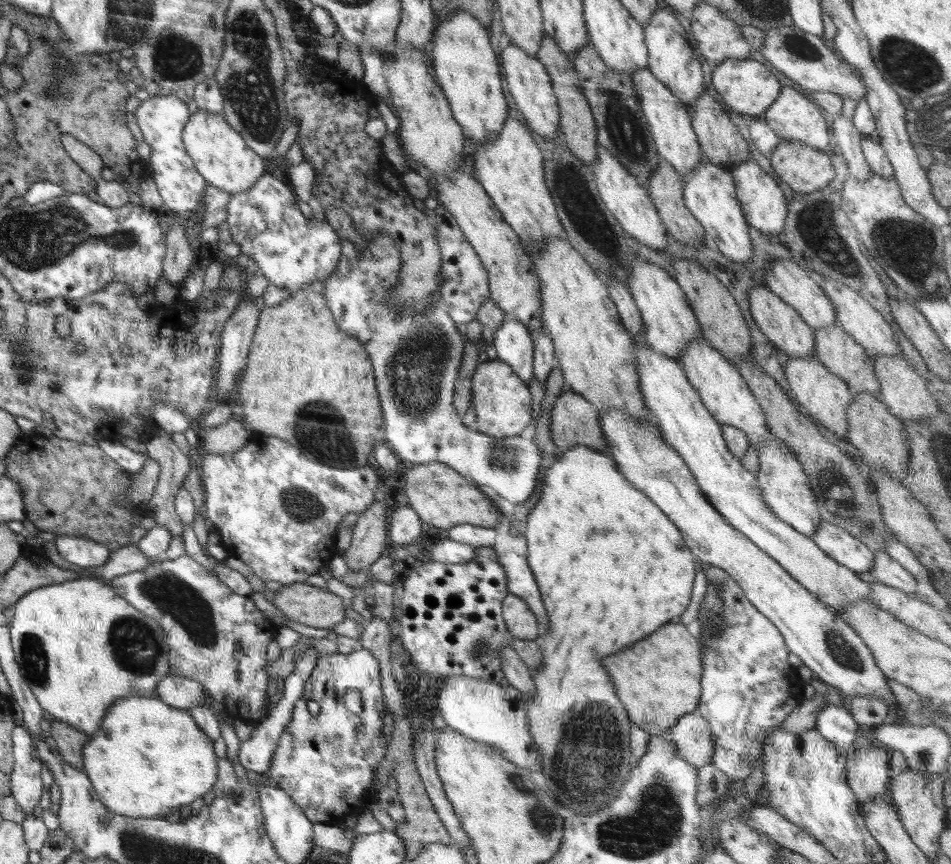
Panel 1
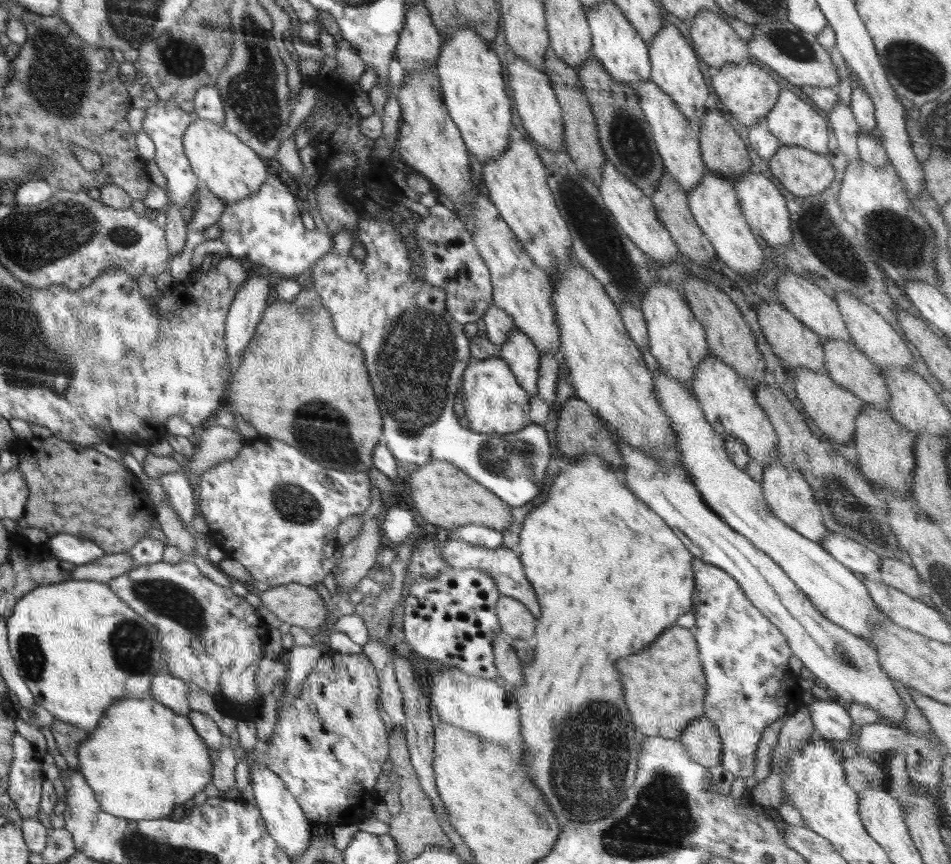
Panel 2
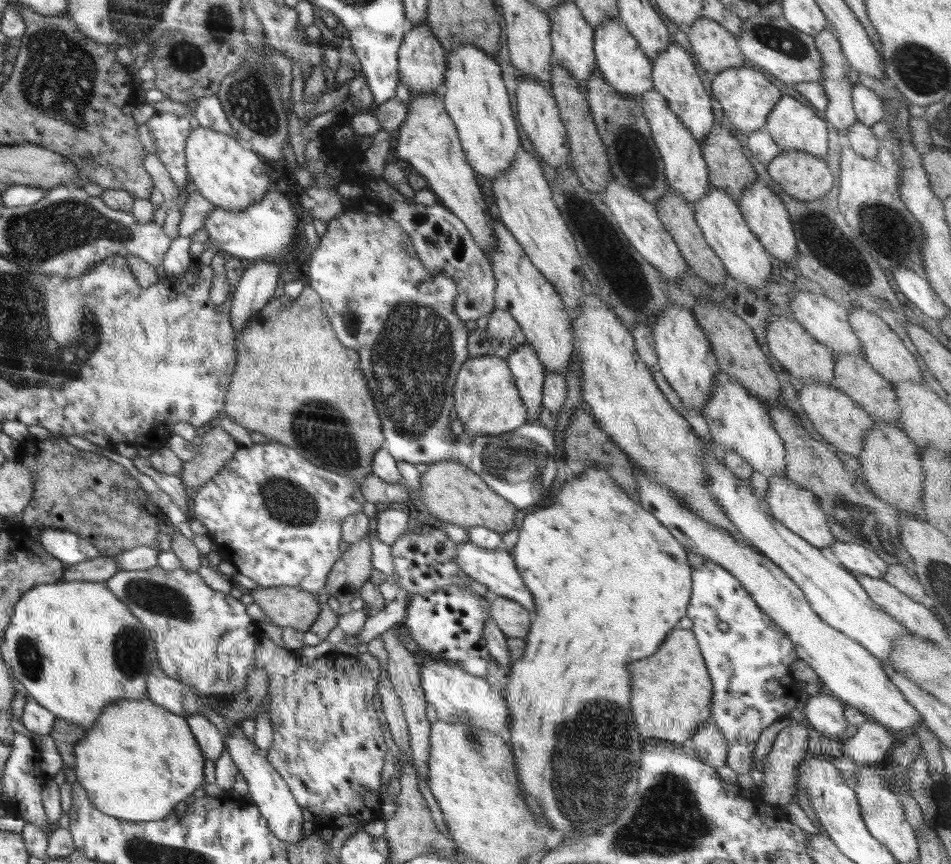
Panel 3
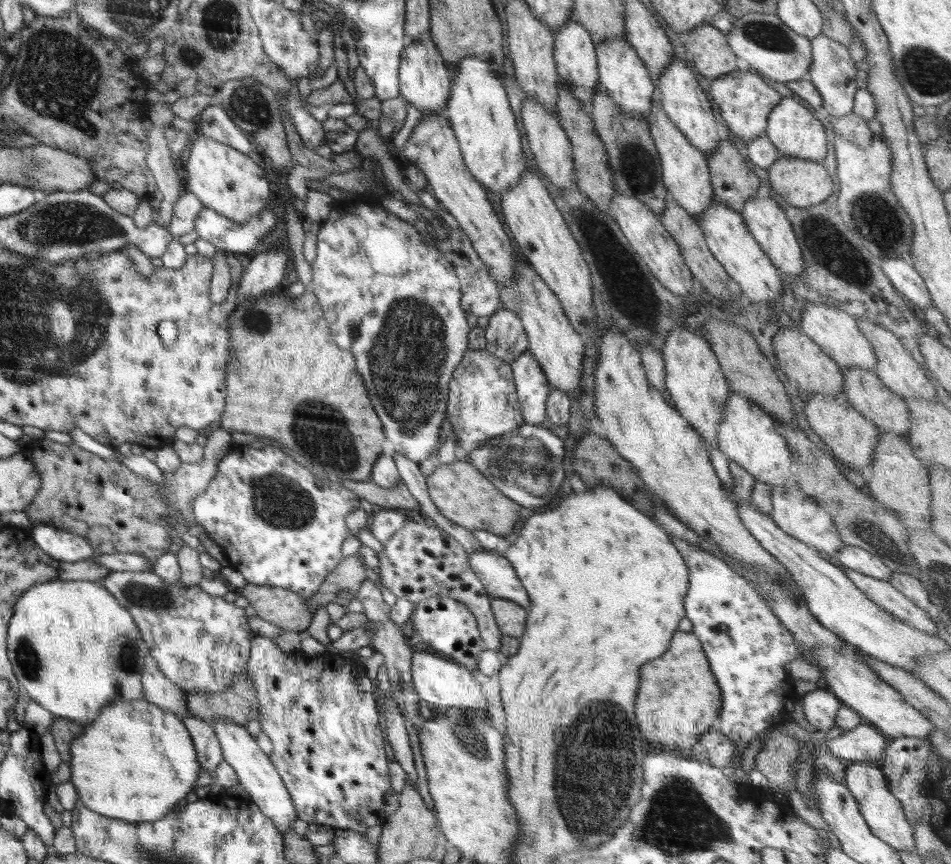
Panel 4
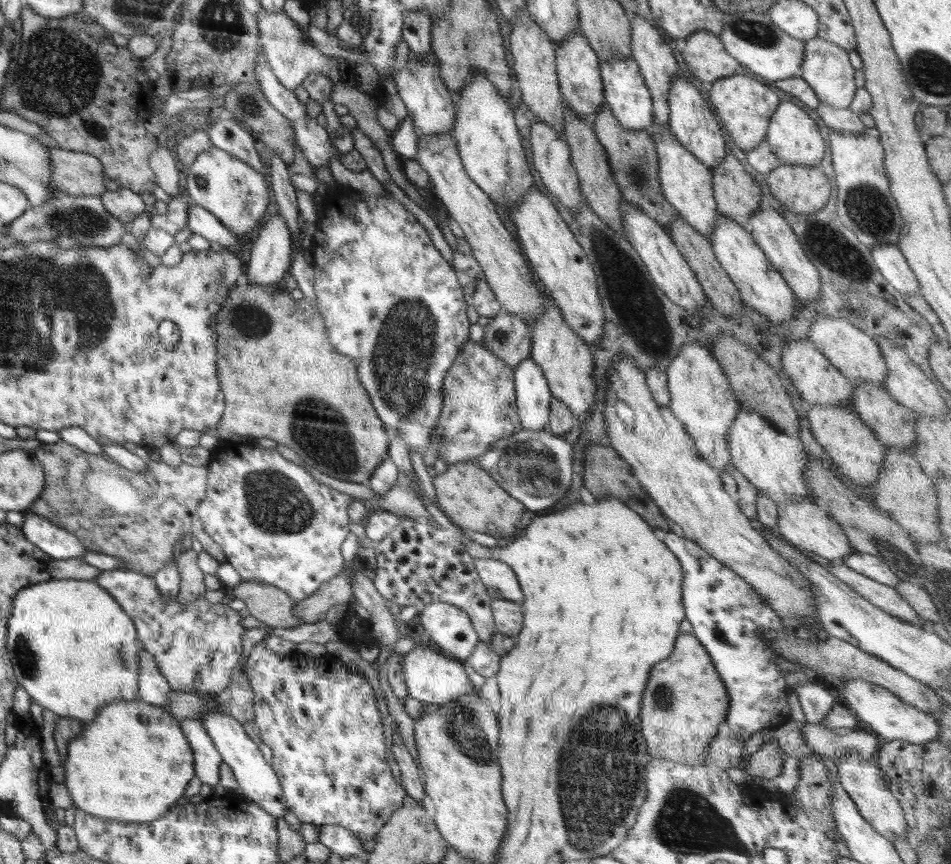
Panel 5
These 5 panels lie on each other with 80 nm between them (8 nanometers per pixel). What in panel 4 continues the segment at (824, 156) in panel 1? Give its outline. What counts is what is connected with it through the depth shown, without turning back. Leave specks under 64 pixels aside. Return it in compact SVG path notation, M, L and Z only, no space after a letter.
M782 157L768 174L772 190L796 208L820 204L834 192L834 183L820 161Z

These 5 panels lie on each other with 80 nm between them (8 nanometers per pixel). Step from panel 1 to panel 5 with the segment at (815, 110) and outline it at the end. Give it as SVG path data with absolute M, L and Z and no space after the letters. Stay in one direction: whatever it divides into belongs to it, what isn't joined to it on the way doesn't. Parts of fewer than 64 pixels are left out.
M782 101L777 107L771 117L765 141L770 144L774 156L783 164L818 166L826 150L826 142L820 135L816 122L802 108L790 102Z

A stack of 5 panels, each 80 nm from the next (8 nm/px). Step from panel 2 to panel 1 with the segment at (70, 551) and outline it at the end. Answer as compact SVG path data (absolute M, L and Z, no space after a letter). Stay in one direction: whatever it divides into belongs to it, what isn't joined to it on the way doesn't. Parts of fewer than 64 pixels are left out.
M57 535L55 544L62 558L82 568L98 568L108 564L113 555L108 545L86 537Z

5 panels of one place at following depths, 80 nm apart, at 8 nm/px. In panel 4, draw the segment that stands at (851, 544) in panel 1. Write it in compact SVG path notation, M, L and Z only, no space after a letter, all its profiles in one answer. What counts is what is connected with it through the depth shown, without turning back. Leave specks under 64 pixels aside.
M845 544L842 550L836 553L837 556L841 567L885 582L890 581L890 577L892 577L890 568L887 568L878 556L867 552L864 548Z

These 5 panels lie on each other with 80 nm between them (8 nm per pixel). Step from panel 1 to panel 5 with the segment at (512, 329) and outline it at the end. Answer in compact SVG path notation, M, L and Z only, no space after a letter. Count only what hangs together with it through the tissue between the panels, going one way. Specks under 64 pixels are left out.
M528 358L514 369L514 382L521 428L546 430L553 396L542 369Z

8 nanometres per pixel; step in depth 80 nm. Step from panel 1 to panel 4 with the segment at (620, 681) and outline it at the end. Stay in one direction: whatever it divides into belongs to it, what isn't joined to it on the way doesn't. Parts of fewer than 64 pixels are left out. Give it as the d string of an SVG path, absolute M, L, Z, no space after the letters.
M677 631L662 656L640 667L634 705L641 735L649 748L691 758L692 746L715 726L721 709L721 692L708 661L698 637L691 632Z

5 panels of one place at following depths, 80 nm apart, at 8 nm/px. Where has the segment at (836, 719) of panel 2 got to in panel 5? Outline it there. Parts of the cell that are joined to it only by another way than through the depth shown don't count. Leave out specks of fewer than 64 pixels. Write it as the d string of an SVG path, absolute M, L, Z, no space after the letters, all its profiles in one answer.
M814 683L800 684L796 688L800 705L806 717L806 722L822 725L825 716L836 706L839 700L830 695L830 691Z

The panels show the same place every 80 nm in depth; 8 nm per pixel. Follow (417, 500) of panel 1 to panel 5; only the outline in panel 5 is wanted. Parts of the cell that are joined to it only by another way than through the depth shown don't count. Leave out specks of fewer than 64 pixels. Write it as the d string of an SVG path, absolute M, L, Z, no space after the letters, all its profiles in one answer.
M471 461L448 465L444 473L433 479L436 498L454 524L494 538L513 537L520 517L527 508L510 496L478 463Z

